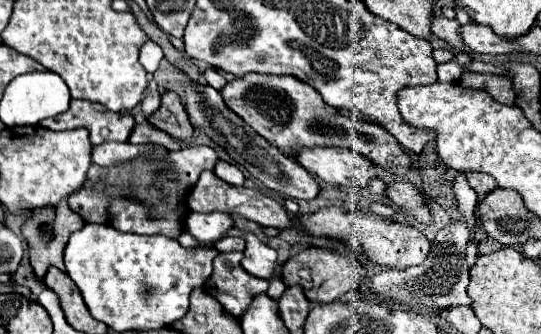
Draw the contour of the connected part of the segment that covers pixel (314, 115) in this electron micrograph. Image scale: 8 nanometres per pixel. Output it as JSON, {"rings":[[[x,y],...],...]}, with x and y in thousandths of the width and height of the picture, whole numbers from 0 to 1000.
{"rings":[[[457,219],[442,237],[431,237],[409,272],[420,320],[434,332],[453,368],[460,368],[486,416],[494,416],[505,440],[512,440],[523,464],[545,470],[556,446],[579,440],[645,440],[664,452],[671,470],[686,476],[697,500],[715,518],[749,530],[749,512],[760,500],[756,464],[734,428],[734,416],[715,398],[704,374],[678,356],[652,356],[649,344],[634,344],[627,326],[604,314],[590,272],[571,249],[538,231],[538,225],[486,225],[486,219]]]}

